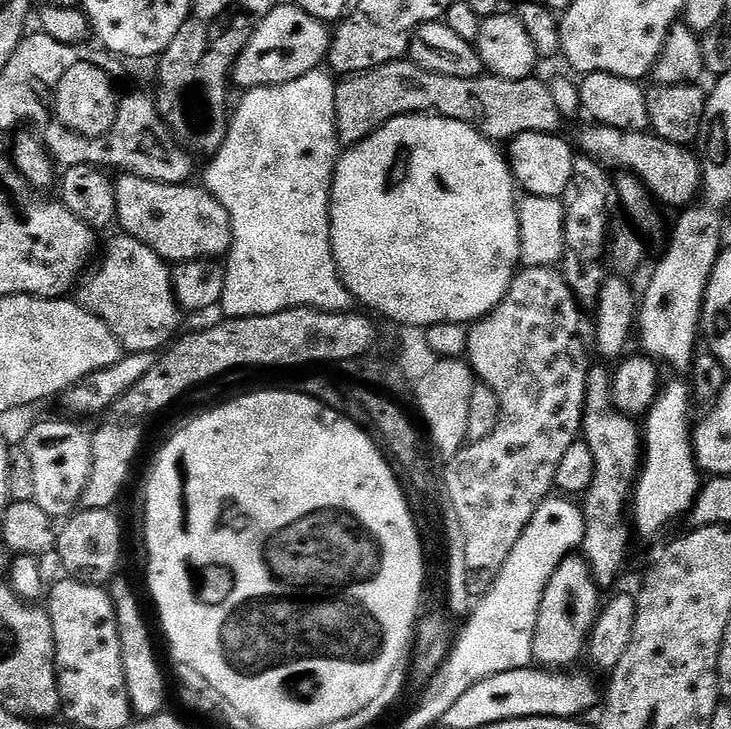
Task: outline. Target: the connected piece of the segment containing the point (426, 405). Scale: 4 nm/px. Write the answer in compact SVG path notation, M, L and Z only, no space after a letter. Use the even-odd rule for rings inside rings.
M440 358L434 370L414 384L416 390L416 408L420 411L419 419L428 423L427 435L431 447L444 462L454 459L466 446L466 421L470 411L470 396L474 394L478 377L472 371L467 359ZM432 435L432 440L431 436ZM433 444L433 445L432 445Z

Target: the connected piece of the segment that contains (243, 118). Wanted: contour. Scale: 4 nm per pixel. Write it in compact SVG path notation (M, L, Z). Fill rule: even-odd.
M323 67L315 68L310 74L302 74L302 78L294 78L294 82L286 82L278 86L266 86L265 88L250 88L243 93L244 96L240 100L240 105L235 105L234 111L230 116L230 123L228 126L228 133L222 142L222 146L214 153L214 155L207 161L208 169L204 172L204 180L202 180L203 187L208 189L215 200L222 202L222 206L226 210L226 214L230 214L230 226L232 227L232 251L226 257L226 267L224 273L226 274L226 290L222 290L222 298L218 305L219 311L224 311L223 315L228 318L235 318L237 316L265 316L266 314L278 314L287 308L317 308L320 312L347 312L353 307L354 301L352 295L346 290L346 286L340 281L340 275L336 269L334 262L334 254L332 253L332 243L330 242L330 202L332 201L332 180L336 177L336 161L342 155L342 145L339 136L336 135L336 85L337 81L334 79L331 71L325 70Z

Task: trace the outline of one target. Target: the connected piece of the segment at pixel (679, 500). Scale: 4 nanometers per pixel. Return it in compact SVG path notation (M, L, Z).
M672 380L669 384L667 381L643 421L642 463L630 499L630 516L632 520L636 519L635 531L644 536L658 535L683 512L685 515L702 487L702 473L696 467L696 456L692 453L692 408L694 397L689 381Z

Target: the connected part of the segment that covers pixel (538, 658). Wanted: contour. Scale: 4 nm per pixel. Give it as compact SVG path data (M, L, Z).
M573 554L566 557L554 570L542 602L538 606L538 622L534 628L533 661L544 670L568 670L579 656L585 655L588 637L602 607L602 589L596 584L592 572L583 555Z

